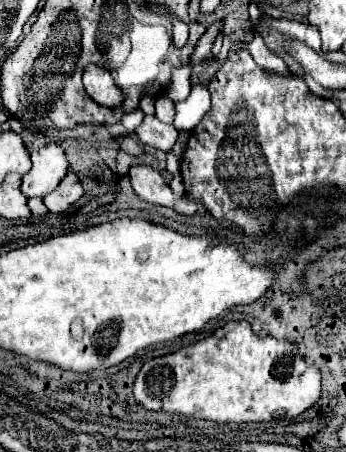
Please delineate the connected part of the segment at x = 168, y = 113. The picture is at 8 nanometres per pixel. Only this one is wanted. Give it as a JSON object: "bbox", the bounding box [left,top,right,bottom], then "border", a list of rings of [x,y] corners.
{"bbox":[155,95,175,124],"border":[[[166,95],[158,97],[155,101],[155,116],[167,124],[173,123],[175,115],[174,103]]]}

